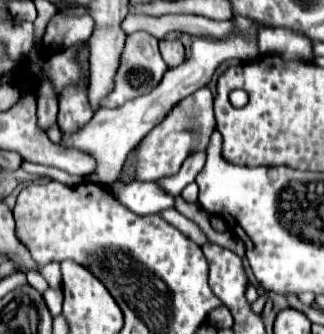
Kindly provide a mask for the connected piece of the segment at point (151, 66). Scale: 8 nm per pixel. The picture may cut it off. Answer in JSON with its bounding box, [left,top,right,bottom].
[102,32,168,108]

